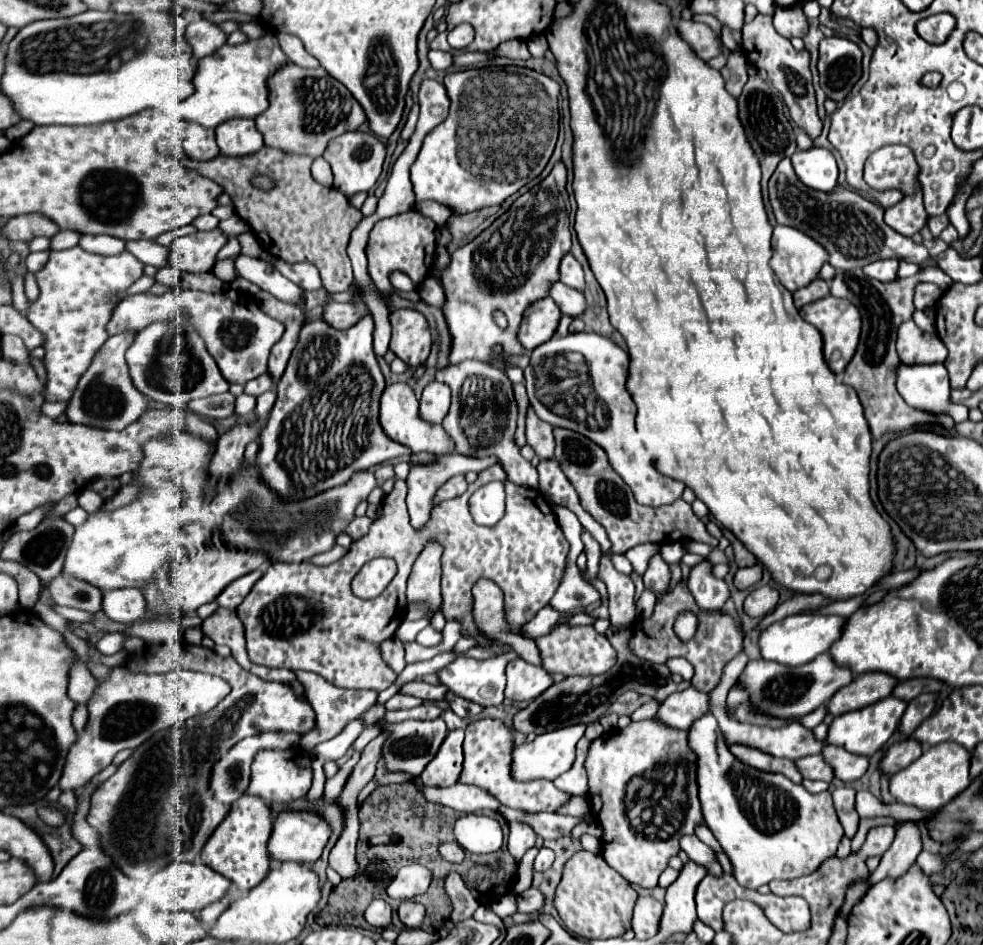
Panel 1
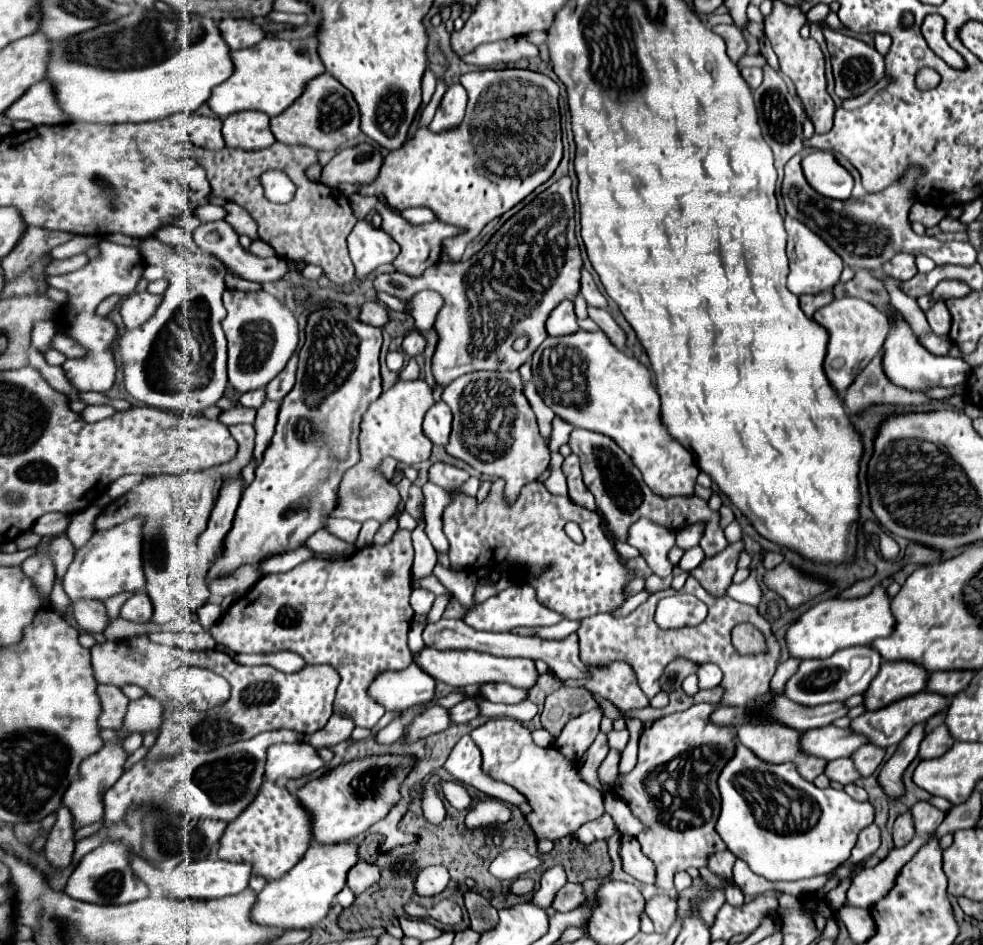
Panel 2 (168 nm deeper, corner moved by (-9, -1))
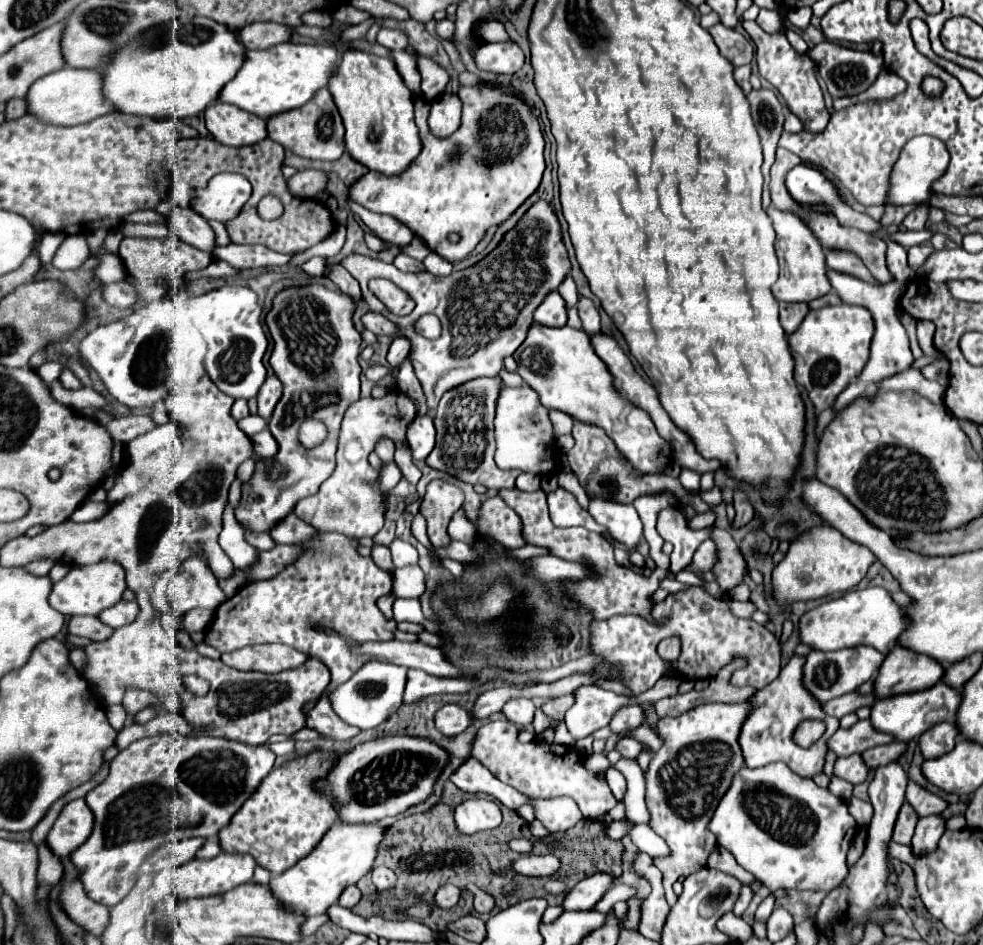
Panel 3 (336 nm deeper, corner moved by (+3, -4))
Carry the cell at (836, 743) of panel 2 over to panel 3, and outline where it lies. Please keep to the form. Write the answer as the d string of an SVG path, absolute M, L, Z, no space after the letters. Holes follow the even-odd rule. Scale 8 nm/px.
M858 720L848 730L840 728L832 736L832 742L828 742L828 748L834 750L838 756L852 756L852 754L860 754L860 752L880 746L880 744L890 744L892 740L894 740L892 734L874 730L870 720Z

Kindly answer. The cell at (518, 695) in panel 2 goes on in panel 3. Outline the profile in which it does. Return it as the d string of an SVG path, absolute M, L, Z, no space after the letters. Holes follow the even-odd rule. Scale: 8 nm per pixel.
M520 698L520 700L510 700L504 710L506 718L522 728L526 726L532 726L532 720L534 720L534 712L536 712L536 706L532 704L532 700L526 700L526 698Z

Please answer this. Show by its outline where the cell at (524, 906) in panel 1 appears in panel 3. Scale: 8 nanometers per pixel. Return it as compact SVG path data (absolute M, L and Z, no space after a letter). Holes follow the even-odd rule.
M596 872L590 878L584 878L574 886L572 892L566 894L564 908L566 910L590 910L598 904L598 900L610 890L614 882L612 874Z

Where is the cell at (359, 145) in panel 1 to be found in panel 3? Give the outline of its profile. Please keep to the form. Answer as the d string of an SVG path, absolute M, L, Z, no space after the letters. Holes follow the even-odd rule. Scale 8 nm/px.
M304 170L296 172L292 178L286 180L288 192L298 198L312 198L314 194L320 194L326 190L326 174L322 170Z

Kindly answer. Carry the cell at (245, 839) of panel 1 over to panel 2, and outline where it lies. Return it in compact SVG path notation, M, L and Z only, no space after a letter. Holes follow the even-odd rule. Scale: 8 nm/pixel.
M264 781L256 799L232 823L228 823L220 839L218 857L230 863L248 863L252 865L252 875L274 881L300 861L310 843L310 819L306 819L306 811L296 803L296 797L286 789Z

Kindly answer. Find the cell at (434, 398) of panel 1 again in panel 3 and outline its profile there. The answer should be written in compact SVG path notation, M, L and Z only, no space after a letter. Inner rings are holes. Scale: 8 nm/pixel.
M422 416L422 418L414 418L408 426L406 432L406 442L412 450L412 458L414 460L426 460L428 454L434 448L434 422L430 416Z

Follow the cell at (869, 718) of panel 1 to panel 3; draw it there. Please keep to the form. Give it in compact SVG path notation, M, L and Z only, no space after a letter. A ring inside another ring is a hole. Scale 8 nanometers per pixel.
M938 682L936 686L920 690L920 692L898 694L898 696L878 700L876 706L872 706L870 720L876 726L876 730L888 732L896 740L906 740L908 742L908 740L924 734L932 726L940 724L940 722L954 722L956 712L960 708L960 702L962 702L962 690L952 688L952 686L944 684L944 682Z

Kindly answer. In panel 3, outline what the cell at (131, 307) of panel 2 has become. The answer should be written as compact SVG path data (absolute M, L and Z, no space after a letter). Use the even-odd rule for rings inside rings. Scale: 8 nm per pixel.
M126 280L104 284L102 300L114 308L130 308L136 304L136 290Z

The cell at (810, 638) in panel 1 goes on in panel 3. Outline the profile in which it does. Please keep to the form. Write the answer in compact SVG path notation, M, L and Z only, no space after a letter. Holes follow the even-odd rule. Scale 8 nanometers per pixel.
M878 586L848 592L838 600L830 600L814 610L808 610L800 618L802 642L818 650L842 650L842 648L868 644L880 650L882 654L888 654L904 630L908 630L908 616L892 600L890 592Z

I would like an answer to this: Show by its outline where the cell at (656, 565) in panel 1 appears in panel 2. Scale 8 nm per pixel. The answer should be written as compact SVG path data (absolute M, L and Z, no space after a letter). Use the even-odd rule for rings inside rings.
M640 519L632 525L628 543L640 549L654 575L668 577L672 573L672 565L668 561L668 555L662 555L662 551L670 551L670 541L674 541L674 537L676 535L672 531L656 527L648 519Z

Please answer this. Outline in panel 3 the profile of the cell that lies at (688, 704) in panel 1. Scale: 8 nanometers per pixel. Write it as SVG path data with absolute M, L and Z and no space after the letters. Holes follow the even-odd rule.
M850 692L850 694L844 694L840 698L834 698L834 700L826 702L824 704L824 712L830 714L830 716L836 716L836 718L842 718L844 714L856 712L862 706L872 706L874 702L876 702L876 696L874 694Z

